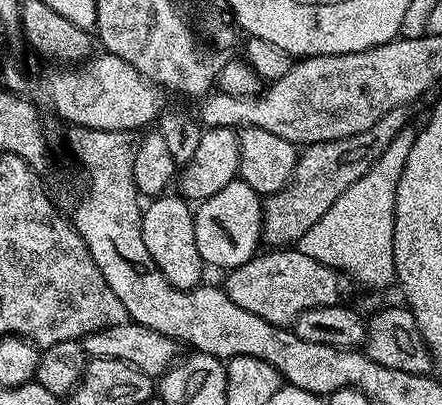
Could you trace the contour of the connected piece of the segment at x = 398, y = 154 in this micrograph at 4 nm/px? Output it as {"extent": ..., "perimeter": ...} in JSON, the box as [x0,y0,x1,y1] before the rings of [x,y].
{"extent":[298,128,417,288],"perimeter":[[[412,128],[398,132],[383,156],[357,182],[350,184],[334,204],[330,204],[326,216],[322,216],[310,232],[301,236],[298,249],[343,275],[352,276],[368,288],[384,288],[391,281],[393,283],[398,274],[394,264],[396,189],[416,136],[417,131]]]}

